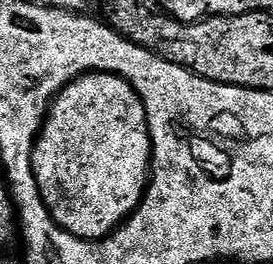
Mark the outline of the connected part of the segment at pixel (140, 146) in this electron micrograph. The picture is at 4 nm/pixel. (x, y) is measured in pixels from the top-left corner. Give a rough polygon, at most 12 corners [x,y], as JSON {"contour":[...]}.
{"contour":[[85,73],[52,101],[33,175],[86,241],[143,202],[151,132],[137,91]]}

